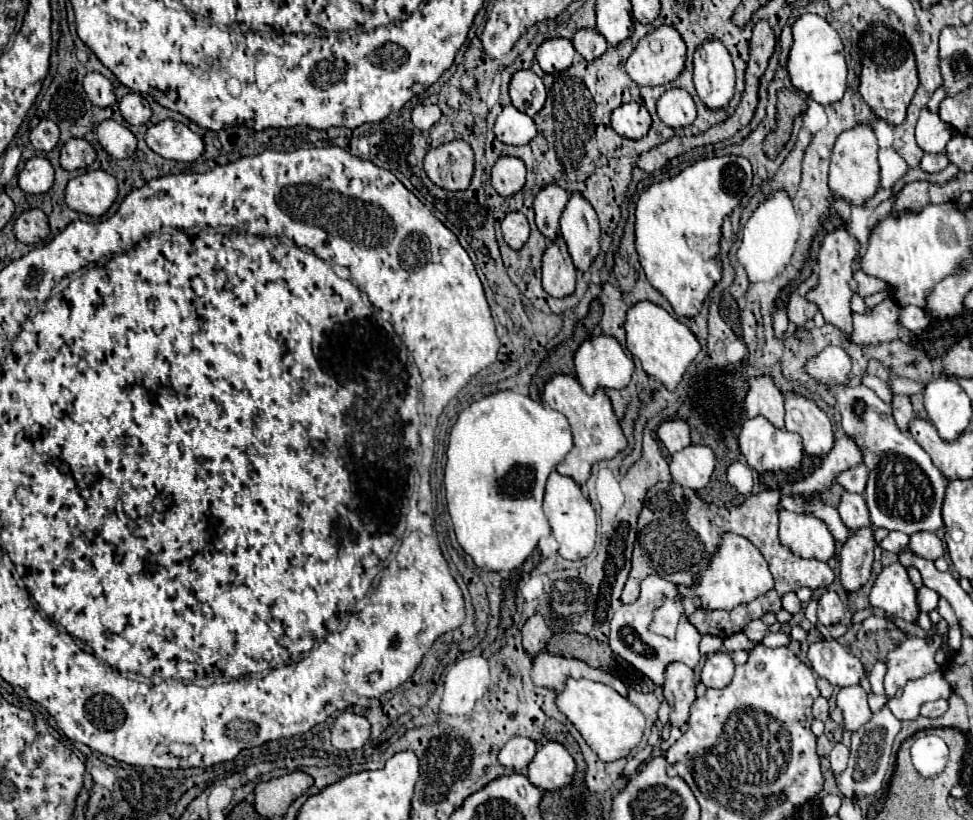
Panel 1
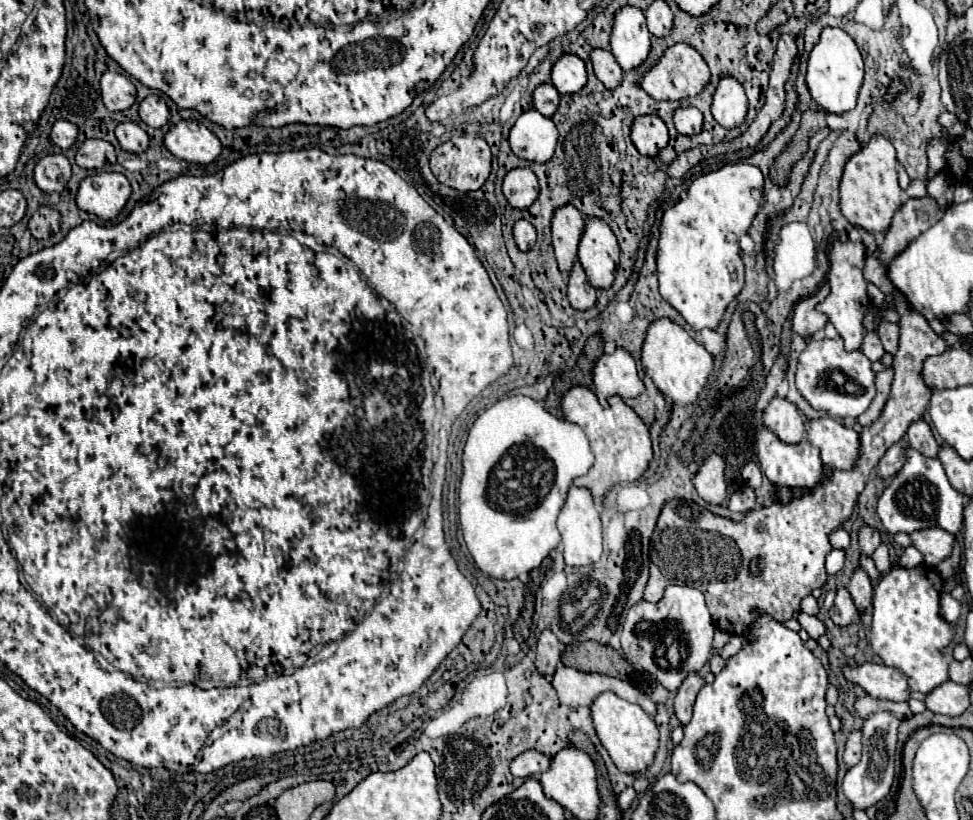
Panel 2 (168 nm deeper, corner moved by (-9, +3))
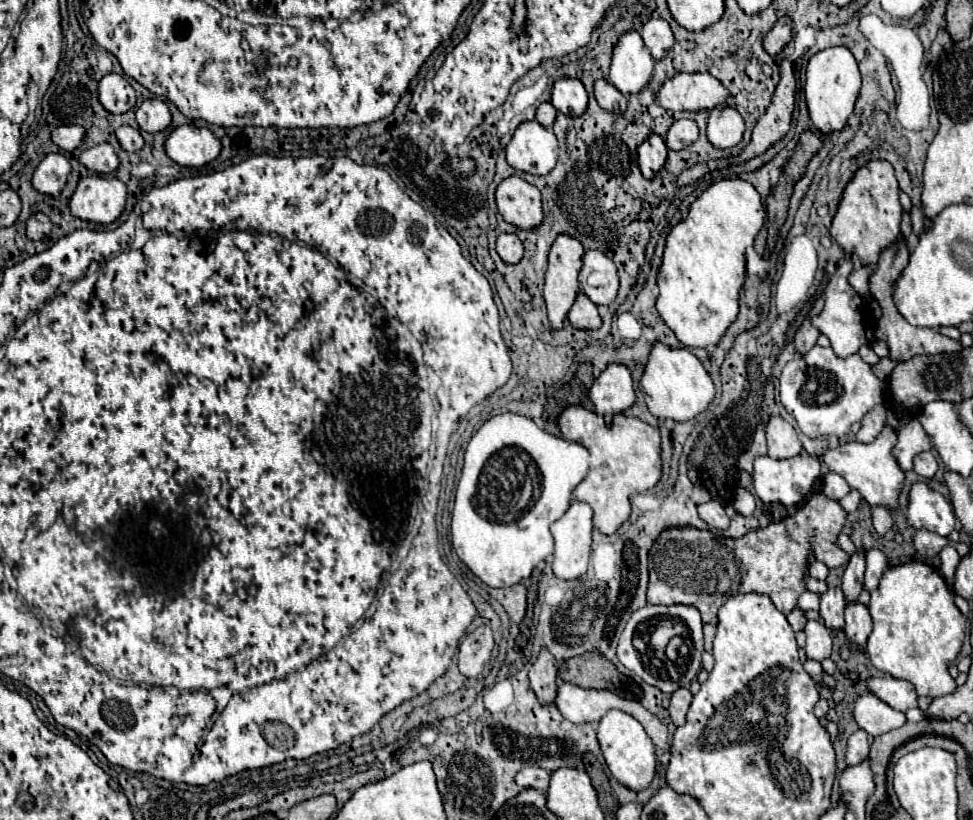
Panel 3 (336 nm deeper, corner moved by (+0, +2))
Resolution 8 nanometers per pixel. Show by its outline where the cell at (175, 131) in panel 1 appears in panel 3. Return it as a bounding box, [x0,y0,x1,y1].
[164,125,222,167]

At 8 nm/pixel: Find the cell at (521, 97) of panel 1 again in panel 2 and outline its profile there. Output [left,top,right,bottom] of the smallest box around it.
[533,84,559,116]

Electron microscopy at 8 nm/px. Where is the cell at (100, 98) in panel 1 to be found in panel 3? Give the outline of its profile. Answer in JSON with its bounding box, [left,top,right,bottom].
[98,73,136,113]

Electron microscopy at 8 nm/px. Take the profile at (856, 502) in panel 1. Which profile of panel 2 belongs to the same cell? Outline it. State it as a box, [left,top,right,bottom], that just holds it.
[859,526,881,556]

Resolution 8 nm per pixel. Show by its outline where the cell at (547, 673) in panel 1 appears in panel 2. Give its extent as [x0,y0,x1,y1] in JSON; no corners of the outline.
[551,666,657,716]

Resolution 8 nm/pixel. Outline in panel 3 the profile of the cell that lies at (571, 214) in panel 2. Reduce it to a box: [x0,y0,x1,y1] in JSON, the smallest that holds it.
[544,235,584,329]

